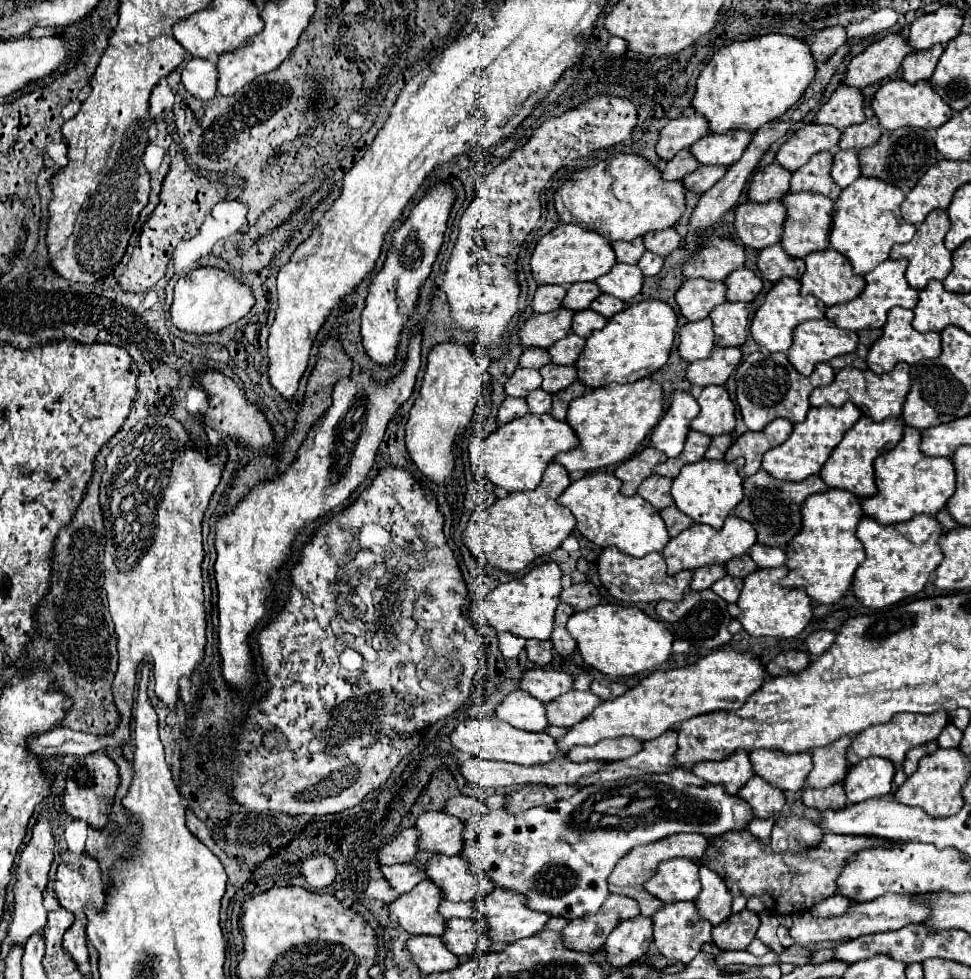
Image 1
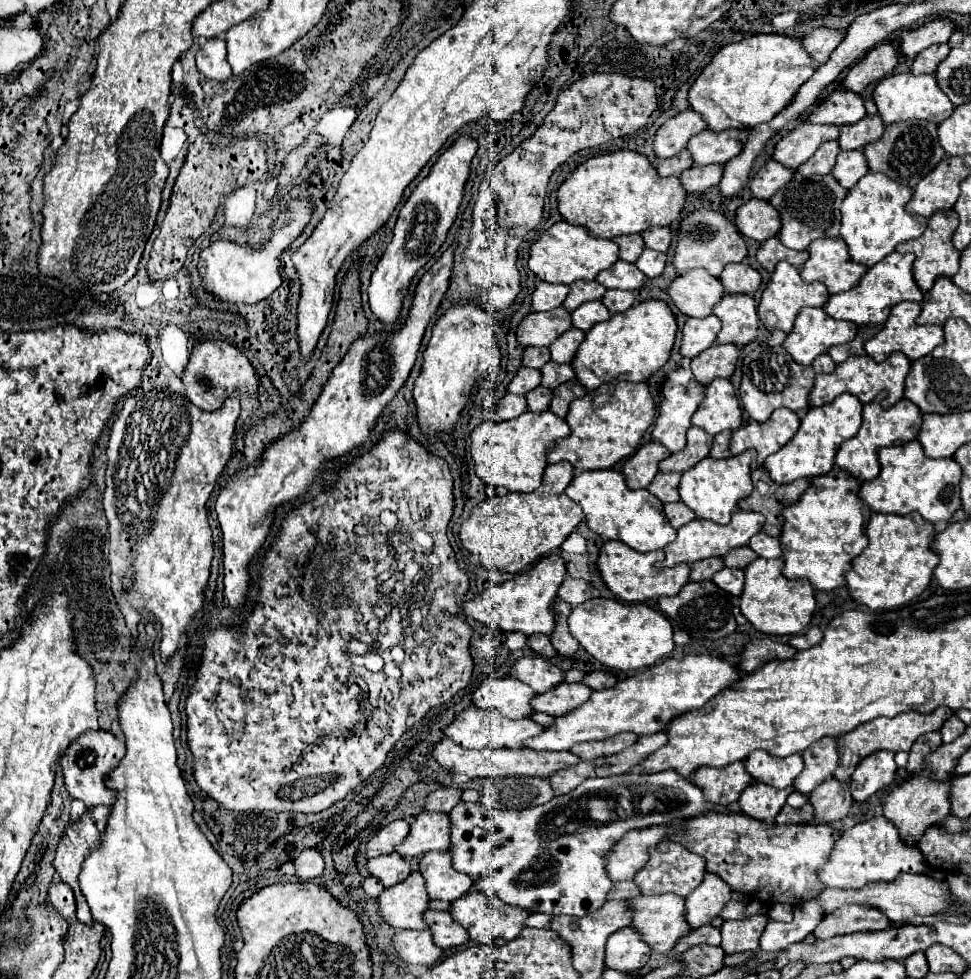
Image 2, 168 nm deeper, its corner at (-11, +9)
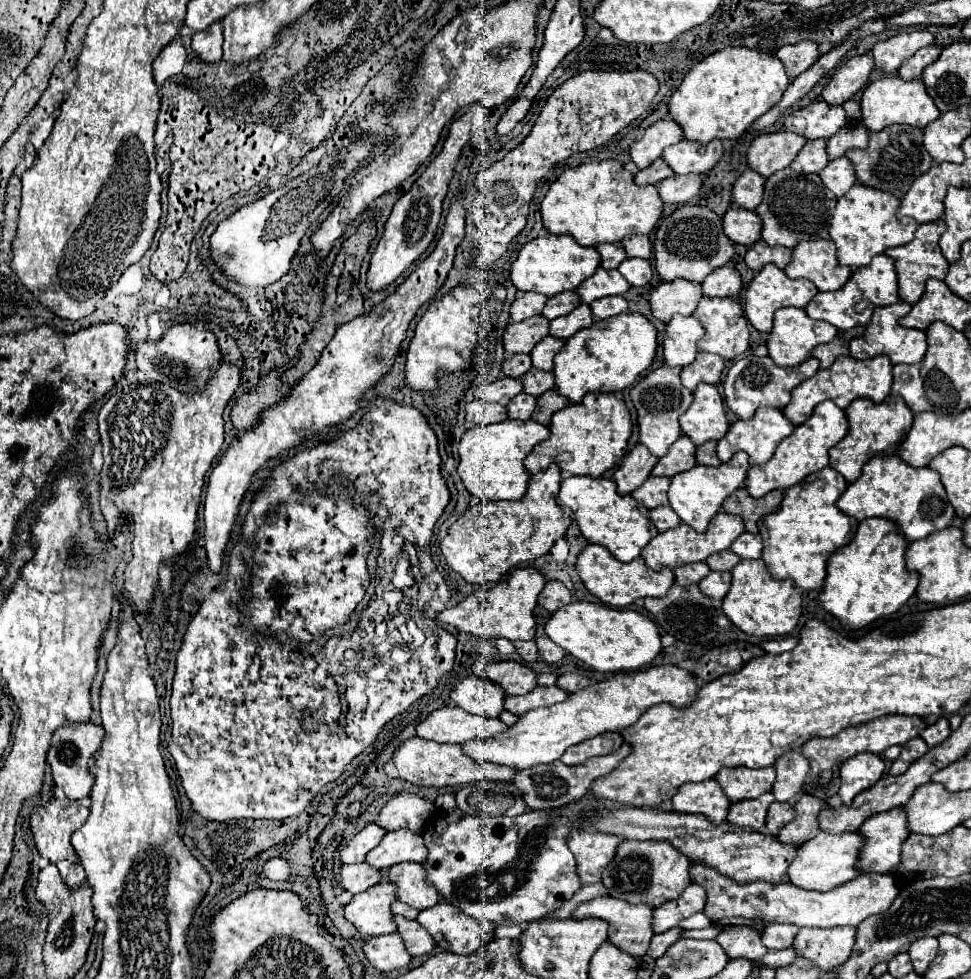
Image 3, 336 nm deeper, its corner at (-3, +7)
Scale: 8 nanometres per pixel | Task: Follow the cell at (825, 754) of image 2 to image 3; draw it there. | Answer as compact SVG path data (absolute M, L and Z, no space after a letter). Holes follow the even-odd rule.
M791 750L791 752L783 754L783 758L779 758L775 762L777 780L771 790L775 794L775 798L779 802L787 802L789 798L795 798L803 788L809 768L811 766L807 764L807 758L799 750Z

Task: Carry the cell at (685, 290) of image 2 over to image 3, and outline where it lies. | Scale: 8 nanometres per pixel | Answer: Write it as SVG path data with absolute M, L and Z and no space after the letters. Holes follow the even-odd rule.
M677 278L673 282L661 282L651 294L651 312L657 320L669 322L671 316L691 316L703 298L699 282Z

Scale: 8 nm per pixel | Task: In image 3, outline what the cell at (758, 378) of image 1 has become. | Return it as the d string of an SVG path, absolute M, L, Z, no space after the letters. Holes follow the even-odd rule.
M747 354L739 358L725 380L725 404L729 406L731 412L735 412L741 420L749 420L755 416L757 408L779 408L783 410L789 400L791 400L791 390L801 384L803 380L815 376L819 370L819 360L817 358L807 358L803 364L793 366L793 368L781 368L777 366L769 356L755 356Z

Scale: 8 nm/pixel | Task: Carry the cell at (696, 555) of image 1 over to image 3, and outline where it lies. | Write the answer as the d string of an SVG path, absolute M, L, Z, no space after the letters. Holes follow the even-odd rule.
M719 512L719 514L711 520L711 526L707 528L707 532L699 534L699 532L691 530L691 526L679 524L677 528L671 528L671 530L667 530L667 532L661 532L657 538L653 538L653 540L647 544L647 550L643 550L641 556L645 558L645 564L647 564L651 570L661 570L663 566L667 566L667 568L677 568L677 566L683 566L683 564L689 564L689 562L703 562L703 560L707 560L711 554L727 550L727 548L735 542L735 538L739 538L743 532L745 532L743 518L733 516L733 514L727 514L727 512Z

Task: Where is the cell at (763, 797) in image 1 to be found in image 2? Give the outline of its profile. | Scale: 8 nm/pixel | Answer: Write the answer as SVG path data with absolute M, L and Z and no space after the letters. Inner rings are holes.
M749 784L739 798L739 806L741 812L755 818L755 820L763 820L763 822L771 822L779 810L783 808L787 796L793 792L793 788L773 788L767 784Z

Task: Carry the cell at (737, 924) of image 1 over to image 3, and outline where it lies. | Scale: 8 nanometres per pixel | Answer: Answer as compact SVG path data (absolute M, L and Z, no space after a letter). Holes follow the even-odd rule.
M725 926L717 936L717 942L729 958L759 960L759 956L767 952L767 948L761 944L759 932L749 926Z

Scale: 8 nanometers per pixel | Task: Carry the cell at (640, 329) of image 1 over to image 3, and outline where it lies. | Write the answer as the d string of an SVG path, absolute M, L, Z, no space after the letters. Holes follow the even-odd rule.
M623 312L615 318L593 322L565 340L565 346L555 356L555 388L571 402L581 402L587 392L621 392L629 388L643 370L651 366L657 354L657 328L639 312Z

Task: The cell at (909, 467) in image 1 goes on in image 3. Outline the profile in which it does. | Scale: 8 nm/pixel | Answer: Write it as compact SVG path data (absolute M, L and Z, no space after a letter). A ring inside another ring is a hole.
M897 454L871 458L867 466L863 466L861 478L849 484L845 494L839 498L839 508L845 514L855 516L857 520L863 520L867 516L895 520L909 542L921 540L935 530L947 528L955 514L941 484L941 474L931 470L929 466L913 468L911 464L903 462Z

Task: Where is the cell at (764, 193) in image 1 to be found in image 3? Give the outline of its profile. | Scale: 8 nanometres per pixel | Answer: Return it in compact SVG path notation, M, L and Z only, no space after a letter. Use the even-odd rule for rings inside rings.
M747 168L733 186L733 202L739 204L741 208L755 210L763 198L763 190L765 190L765 176Z

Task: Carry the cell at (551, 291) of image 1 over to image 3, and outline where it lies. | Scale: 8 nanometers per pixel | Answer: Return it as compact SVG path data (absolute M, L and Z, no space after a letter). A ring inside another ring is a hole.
M519 292L515 302L511 304L511 322L521 322L521 320L541 314L545 302L547 302L547 296L543 296L543 294Z

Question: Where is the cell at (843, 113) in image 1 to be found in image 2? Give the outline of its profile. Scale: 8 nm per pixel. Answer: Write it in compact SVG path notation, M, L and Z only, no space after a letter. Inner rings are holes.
M835 90L809 114L809 122L845 126L845 124L855 124L863 116L865 116L865 106L859 94L847 90Z

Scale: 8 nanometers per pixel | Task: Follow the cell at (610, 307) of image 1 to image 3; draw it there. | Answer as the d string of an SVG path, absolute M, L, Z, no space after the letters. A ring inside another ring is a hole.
M605 296L595 302L591 302L591 312L597 320L605 320L611 316L617 316L627 310L627 300L623 296Z

